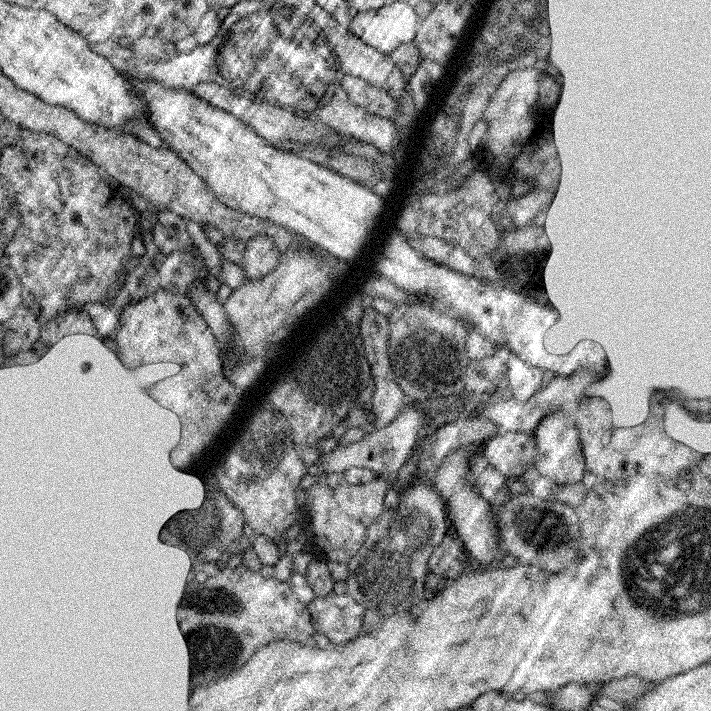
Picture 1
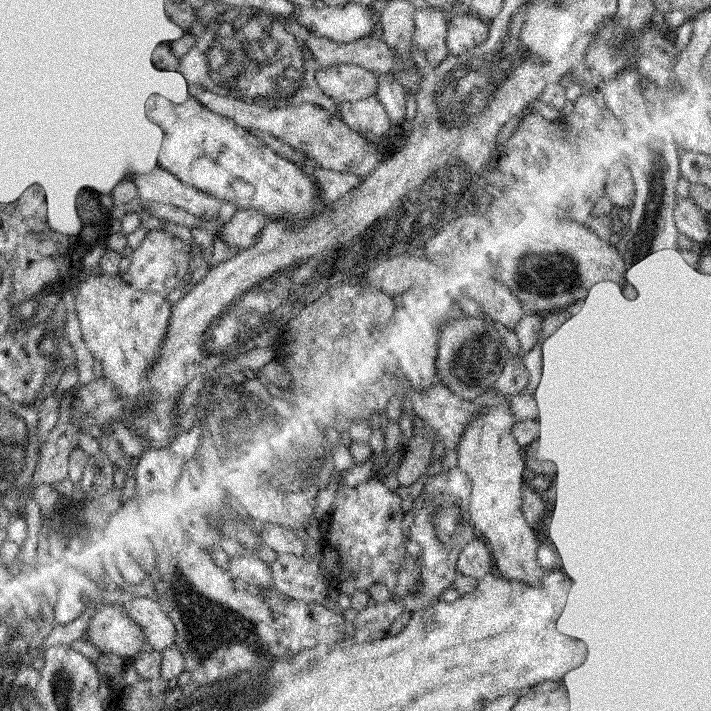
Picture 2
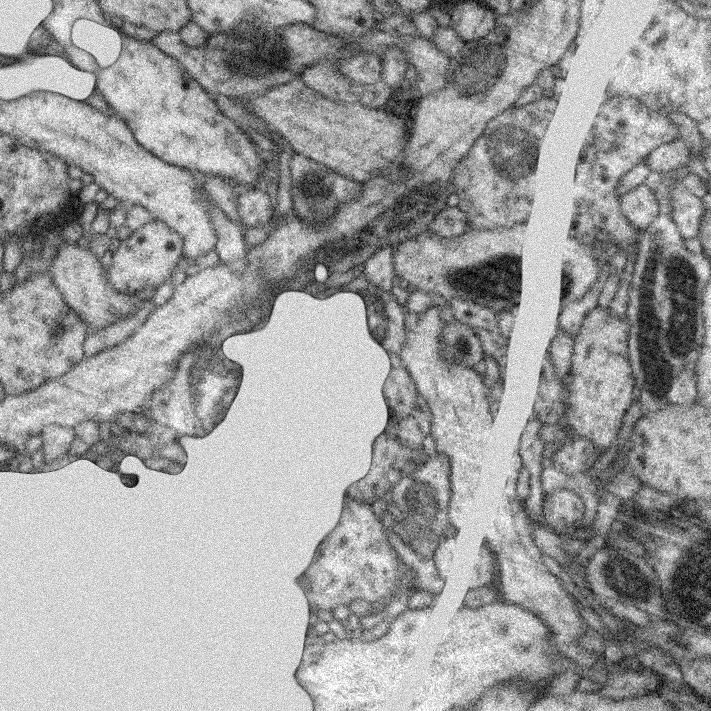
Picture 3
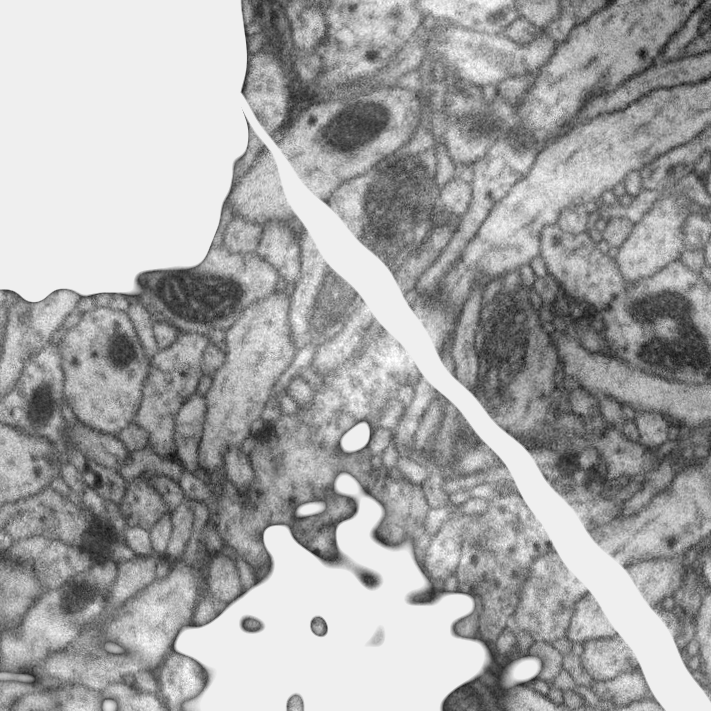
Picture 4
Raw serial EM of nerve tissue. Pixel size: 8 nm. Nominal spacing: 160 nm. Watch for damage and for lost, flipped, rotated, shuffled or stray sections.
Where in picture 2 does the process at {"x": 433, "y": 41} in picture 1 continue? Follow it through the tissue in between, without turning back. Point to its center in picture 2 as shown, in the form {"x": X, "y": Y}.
{"x": 430, "y": 25}

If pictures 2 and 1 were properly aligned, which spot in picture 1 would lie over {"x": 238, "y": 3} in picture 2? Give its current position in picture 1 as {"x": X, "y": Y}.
{"x": 258, "y": 3}

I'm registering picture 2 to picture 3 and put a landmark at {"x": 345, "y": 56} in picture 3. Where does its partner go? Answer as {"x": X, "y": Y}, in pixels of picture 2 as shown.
{"x": 345, "y": 66}

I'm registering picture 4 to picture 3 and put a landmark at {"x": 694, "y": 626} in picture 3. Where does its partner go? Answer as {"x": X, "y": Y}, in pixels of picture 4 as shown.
{"x": 33, "y": 622}

